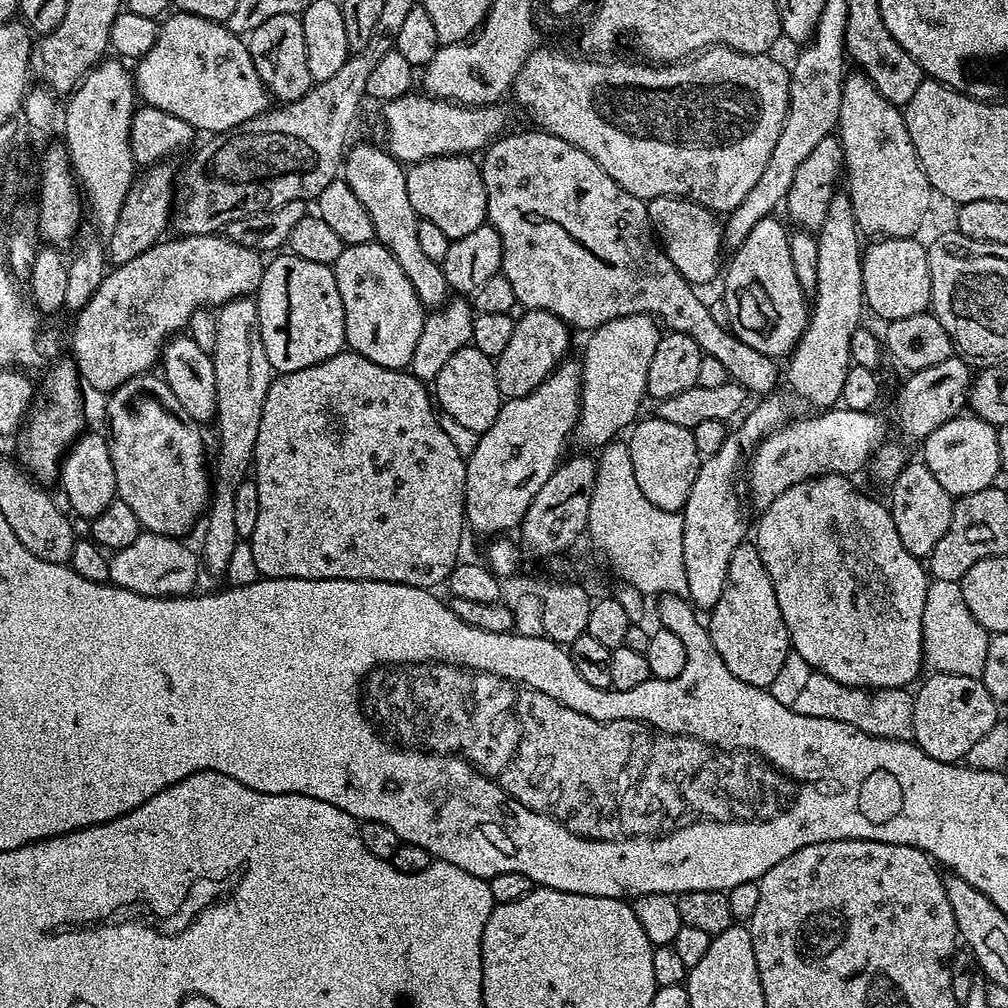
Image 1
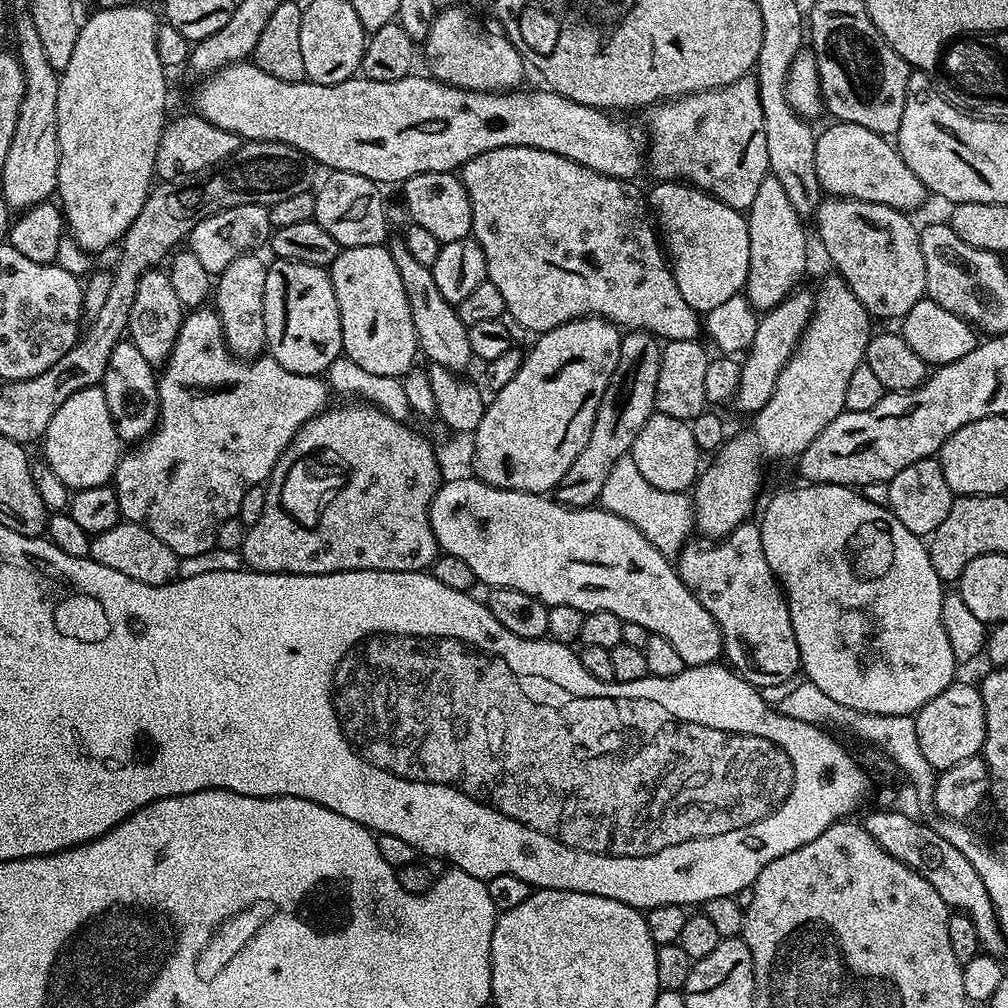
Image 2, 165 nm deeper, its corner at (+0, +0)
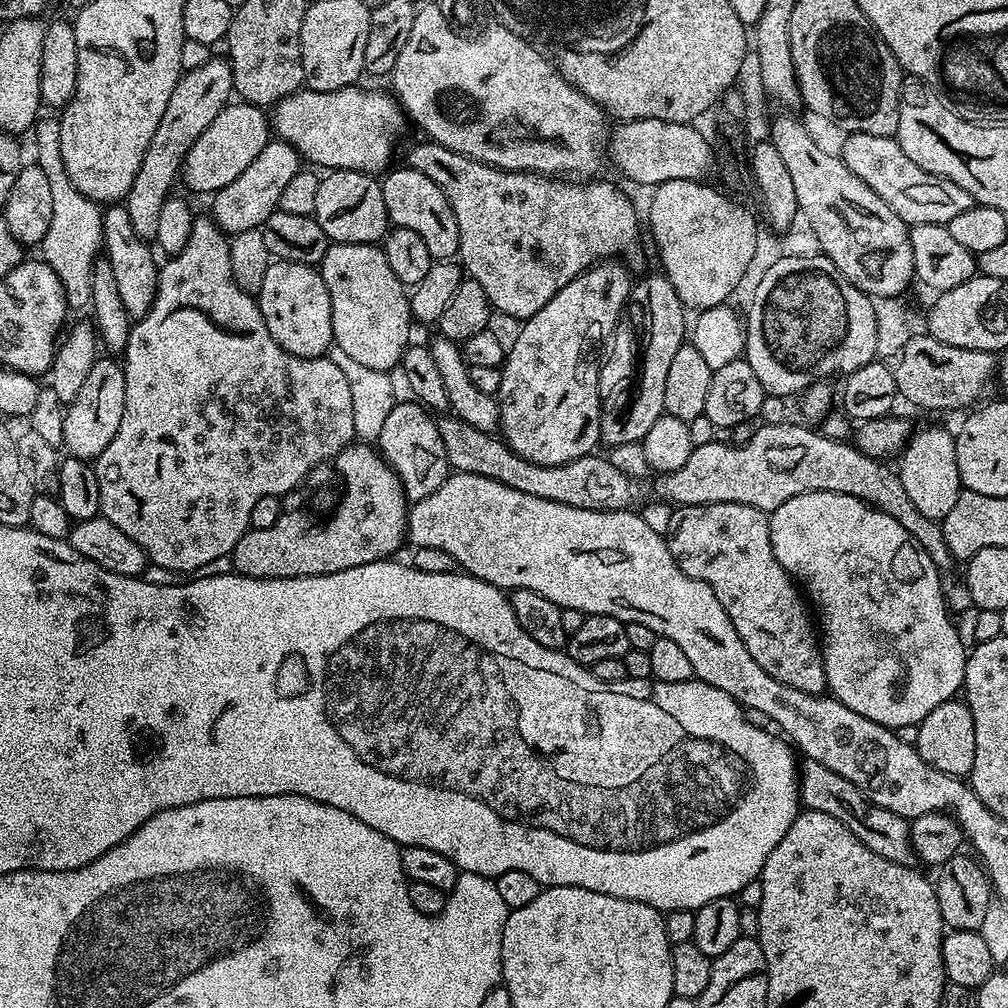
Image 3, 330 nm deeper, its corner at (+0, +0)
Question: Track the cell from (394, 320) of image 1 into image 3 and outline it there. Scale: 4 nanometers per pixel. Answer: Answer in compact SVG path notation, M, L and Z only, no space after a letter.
M329 243L318 271L330 294L335 347L350 354L350 358L361 366L391 373L410 346L408 335L414 321L409 293L405 284L394 278L394 270L390 270L390 262L386 262L383 247Z

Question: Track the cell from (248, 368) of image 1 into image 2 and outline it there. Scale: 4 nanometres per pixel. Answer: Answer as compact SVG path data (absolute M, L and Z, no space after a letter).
M249 254L234 258L234 262L230 262L230 266L226 266L226 270L222 270L214 280L214 311L222 322L224 340L228 343L229 350L241 358L261 355L268 343L264 317L268 264L258 257L259 255Z

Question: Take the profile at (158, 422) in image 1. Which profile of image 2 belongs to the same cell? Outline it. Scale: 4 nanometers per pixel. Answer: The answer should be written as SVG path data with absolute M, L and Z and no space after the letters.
M125 338L115 344L110 358L107 359L106 374L103 375L100 387L106 394L111 420L118 430L121 441L141 441L155 428L160 415L158 384L155 367L146 361L130 340Z

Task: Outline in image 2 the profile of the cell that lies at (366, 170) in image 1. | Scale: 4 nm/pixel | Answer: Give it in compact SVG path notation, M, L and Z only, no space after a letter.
M403 239L394 240L391 241L390 251L394 258L394 266L398 266L398 274L402 274L402 290L406 290L406 302L410 302L410 314L414 318L414 334L419 351L423 355L425 352L432 364L457 374L467 373L468 363L473 363L474 357L470 350L468 328L462 322L462 318L458 318L456 305L442 298L438 285L434 283L432 269L422 266L422 262L411 257Z

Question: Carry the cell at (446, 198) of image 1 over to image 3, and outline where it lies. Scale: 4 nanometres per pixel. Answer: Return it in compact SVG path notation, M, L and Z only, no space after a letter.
M407 166L395 168L382 180L382 198L386 202L389 221L397 228L415 230L425 240L433 261L452 260L460 251L458 218L454 218L446 194L426 174Z

